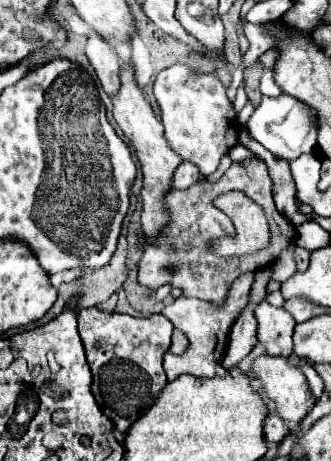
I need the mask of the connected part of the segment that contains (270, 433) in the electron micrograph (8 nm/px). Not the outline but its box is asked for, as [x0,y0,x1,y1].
[264,415,290,443]

